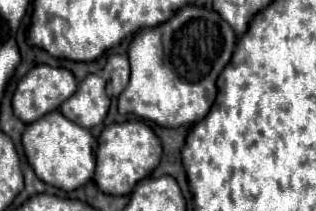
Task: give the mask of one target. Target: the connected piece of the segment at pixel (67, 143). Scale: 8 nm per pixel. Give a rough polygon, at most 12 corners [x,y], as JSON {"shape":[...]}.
{"shape":[[60,111],[26,125],[34,173],[74,191],[94,175],[92,133]]}

